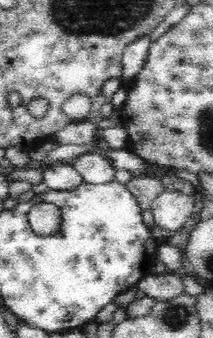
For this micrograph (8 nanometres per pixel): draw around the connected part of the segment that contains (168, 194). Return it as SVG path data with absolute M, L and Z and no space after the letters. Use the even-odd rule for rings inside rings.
M164 190L152 203L154 223L163 231L181 231L181 227L193 213L193 205L193 195Z

